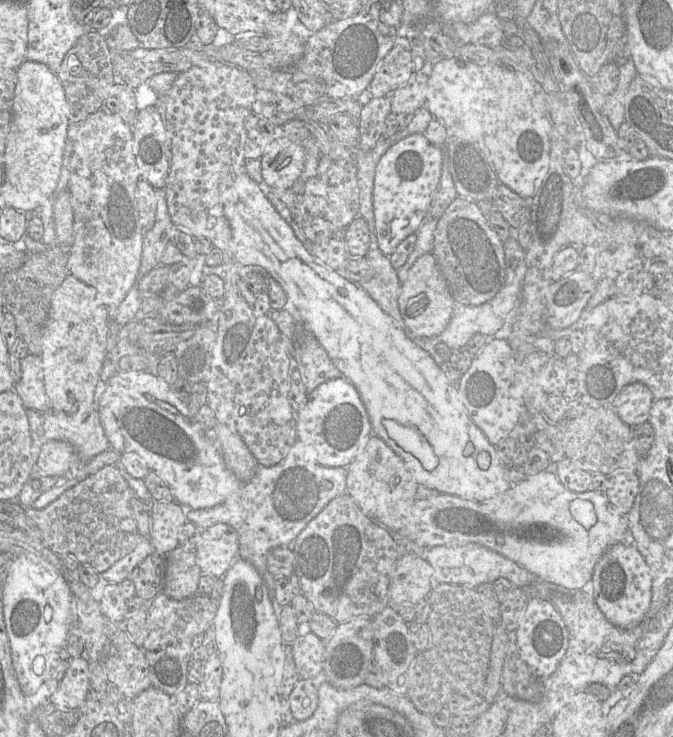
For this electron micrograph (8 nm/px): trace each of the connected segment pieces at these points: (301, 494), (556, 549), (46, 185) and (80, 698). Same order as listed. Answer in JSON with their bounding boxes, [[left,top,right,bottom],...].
[[185,440,347,621],[394,471,629,595],[2,59,68,212],[49,657,89,710]]

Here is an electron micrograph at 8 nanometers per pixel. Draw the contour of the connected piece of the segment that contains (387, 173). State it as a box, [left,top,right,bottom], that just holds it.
[373,133,443,257]

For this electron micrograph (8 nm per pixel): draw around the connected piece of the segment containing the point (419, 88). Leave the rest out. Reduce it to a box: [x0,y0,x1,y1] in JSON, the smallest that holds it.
[389,72,427,115]

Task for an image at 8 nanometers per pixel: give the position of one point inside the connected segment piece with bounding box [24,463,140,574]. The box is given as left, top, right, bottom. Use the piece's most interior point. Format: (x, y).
(92, 522)

